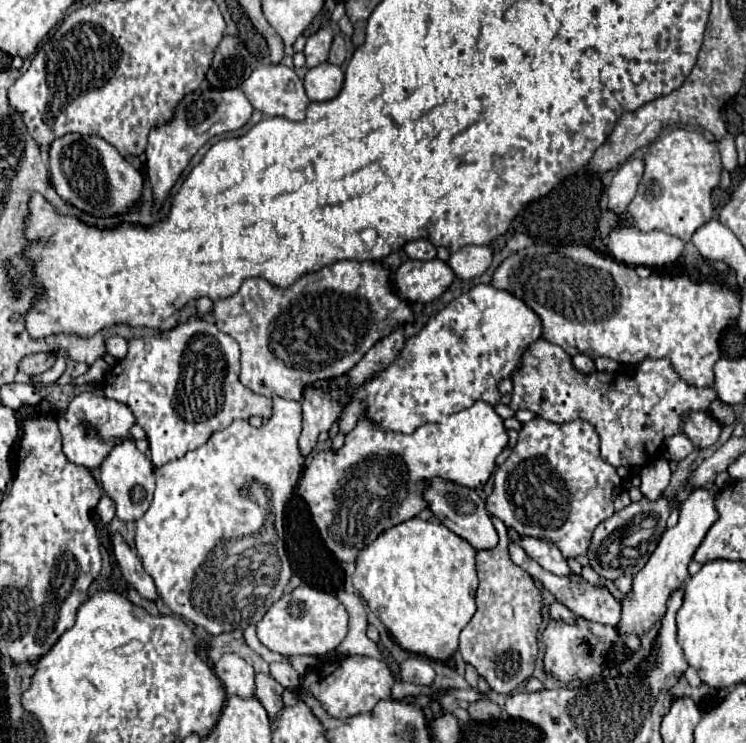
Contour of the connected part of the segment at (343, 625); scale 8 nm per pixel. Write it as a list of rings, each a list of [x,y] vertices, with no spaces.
[[[300,586],[290,594],[284,594],[264,618],[256,624],[260,642],[286,658],[290,656],[324,656],[334,652],[348,632],[348,612],[338,602],[336,596],[314,590],[310,586]]]

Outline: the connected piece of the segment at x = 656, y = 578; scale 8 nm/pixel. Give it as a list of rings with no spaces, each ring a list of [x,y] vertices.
[[[706,488],[694,490],[684,504],[680,504],[680,520],[674,528],[668,528],[656,550],[652,552],[646,566],[634,576],[632,592],[622,604],[622,620],[620,620],[620,632],[634,632],[642,634],[644,630],[658,626],[660,618],[666,610],[666,600],[672,590],[680,588],[684,580],[688,578],[688,562],[692,560],[696,548],[702,544],[706,532],[710,526],[718,520],[718,510],[714,504],[714,494]]]

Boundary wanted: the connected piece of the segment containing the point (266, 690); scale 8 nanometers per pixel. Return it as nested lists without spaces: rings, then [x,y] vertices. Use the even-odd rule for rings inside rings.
[[[256,674],[256,698],[264,706],[264,710],[268,712],[268,718],[272,722],[278,720],[278,716],[284,708],[282,692],[284,692],[284,688],[272,676]]]

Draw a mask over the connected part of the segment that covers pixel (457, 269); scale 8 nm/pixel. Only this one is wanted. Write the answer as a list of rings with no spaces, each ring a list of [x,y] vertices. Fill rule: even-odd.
[[[464,246],[450,256],[448,266],[460,280],[470,280],[484,274],[492,264],[492,250],[488,246]]]

